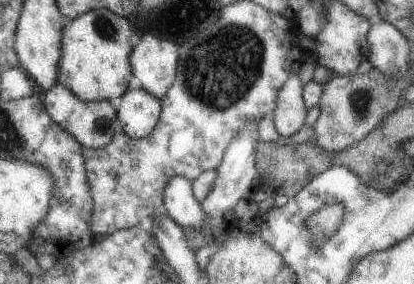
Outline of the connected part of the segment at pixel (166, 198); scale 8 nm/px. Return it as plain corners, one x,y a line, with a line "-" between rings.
185,176
169,179
163,190
163,210
182,228
208,228
208,220
200,201
192,196
192,181

